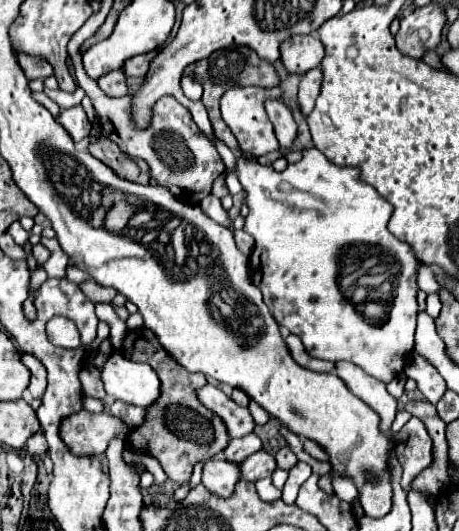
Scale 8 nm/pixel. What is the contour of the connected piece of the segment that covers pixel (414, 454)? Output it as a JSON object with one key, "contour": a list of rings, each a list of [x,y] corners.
{"contour":[[[411,417],[403,425],[403,429],[395,433],[395,441],[397,441],[397,459],[401,461],[403,467],[401,487],[405,487],[407,491],[413,477],[431,465],[433,443],[425,425],[417,417]]]}

